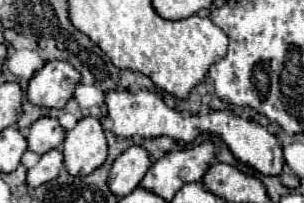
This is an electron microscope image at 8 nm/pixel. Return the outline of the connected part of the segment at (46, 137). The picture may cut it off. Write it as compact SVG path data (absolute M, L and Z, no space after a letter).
M43 116L39 118L27 136L29 142L29 150L37 152L37 154L45 154L53 148L59 148L65 140L65 128L59 124L57 118L51 116Z

